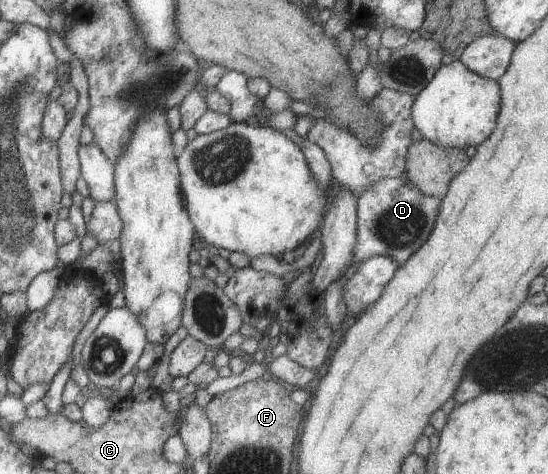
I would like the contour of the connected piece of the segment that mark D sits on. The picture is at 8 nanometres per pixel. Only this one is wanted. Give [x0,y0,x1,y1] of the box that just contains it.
[353,178,440,265]

